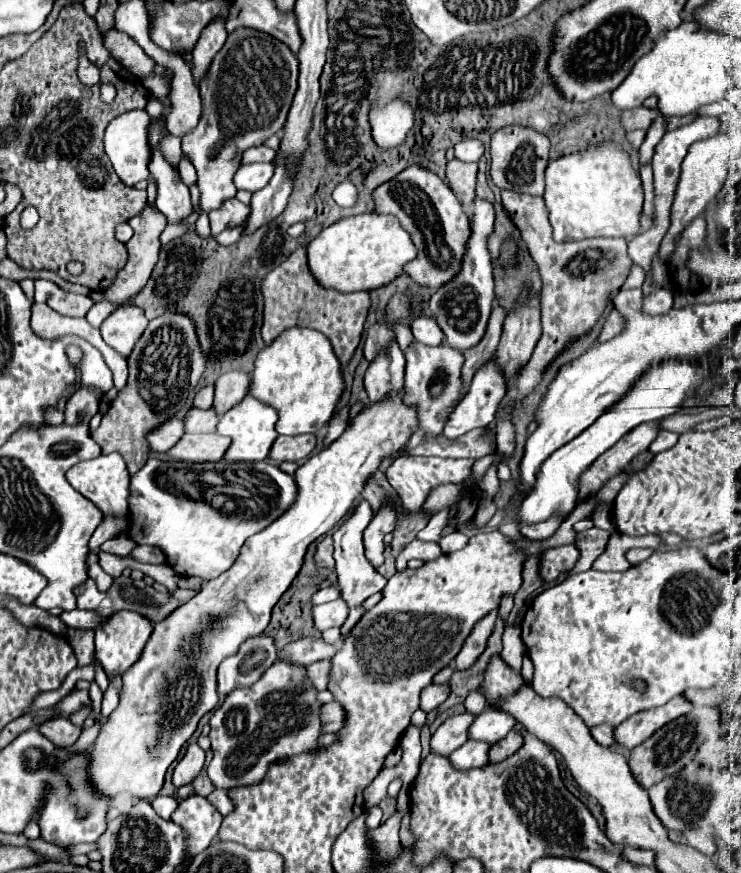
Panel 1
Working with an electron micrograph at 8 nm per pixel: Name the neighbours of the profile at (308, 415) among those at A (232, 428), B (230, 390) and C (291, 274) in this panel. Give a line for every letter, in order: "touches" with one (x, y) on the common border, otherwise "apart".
A: touches (271, 407)
B: touches (250, 383)
C: touches (317, 331)

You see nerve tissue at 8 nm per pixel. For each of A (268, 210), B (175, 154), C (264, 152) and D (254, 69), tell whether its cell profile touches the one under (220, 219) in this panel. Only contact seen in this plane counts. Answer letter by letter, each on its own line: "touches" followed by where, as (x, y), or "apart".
A: touches (249, 213)
B: apart
C: apart
D: touches (222, 203)

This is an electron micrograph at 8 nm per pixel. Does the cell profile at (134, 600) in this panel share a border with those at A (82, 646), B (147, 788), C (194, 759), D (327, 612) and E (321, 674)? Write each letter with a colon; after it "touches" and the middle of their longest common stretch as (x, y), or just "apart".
A: apart
B: touches (169, 614)
C: apart
D: apart
E: apart

